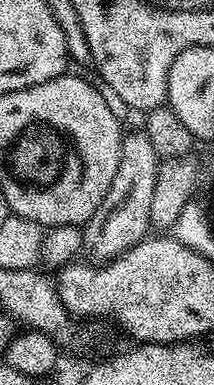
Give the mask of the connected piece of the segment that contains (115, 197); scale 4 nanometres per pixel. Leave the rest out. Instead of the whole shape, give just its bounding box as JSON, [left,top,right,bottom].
[82,129,160,261]

